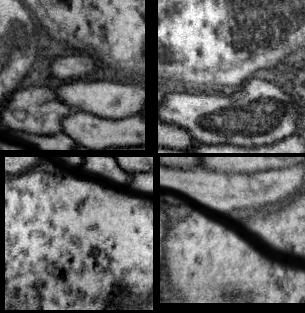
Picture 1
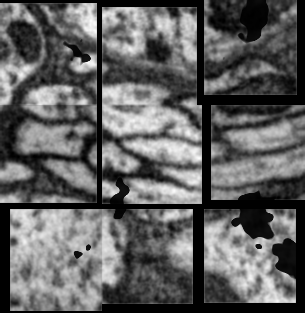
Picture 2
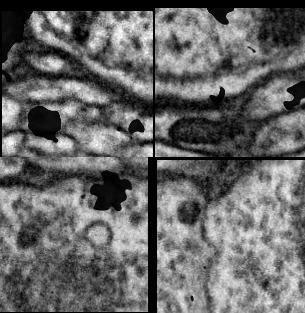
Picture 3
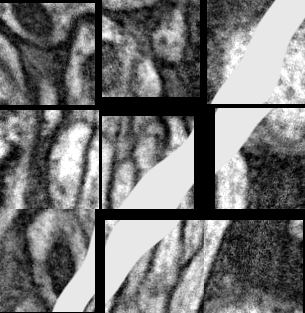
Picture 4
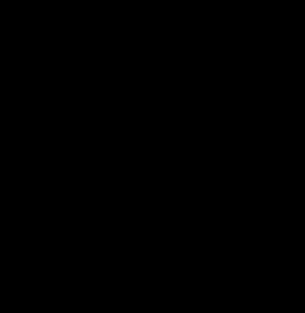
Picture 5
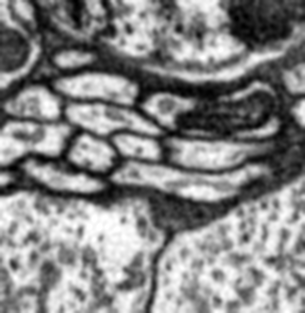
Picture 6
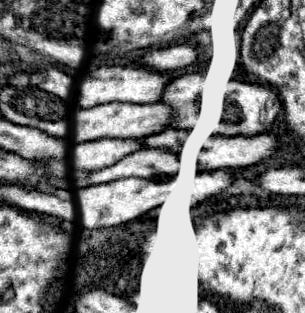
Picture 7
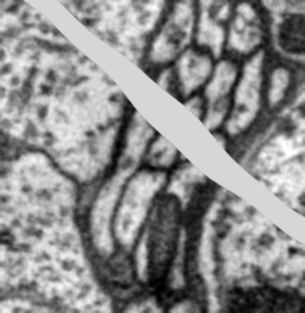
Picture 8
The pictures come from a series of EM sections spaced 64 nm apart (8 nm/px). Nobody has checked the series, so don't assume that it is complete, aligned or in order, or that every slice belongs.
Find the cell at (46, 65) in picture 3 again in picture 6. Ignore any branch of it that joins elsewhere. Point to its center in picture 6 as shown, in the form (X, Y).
(71, 61)

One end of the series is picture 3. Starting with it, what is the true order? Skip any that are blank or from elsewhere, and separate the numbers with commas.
3, 8, 6, 1, 2, 7, 4

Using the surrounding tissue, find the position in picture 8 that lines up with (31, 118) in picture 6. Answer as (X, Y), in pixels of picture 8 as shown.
(227, 37)

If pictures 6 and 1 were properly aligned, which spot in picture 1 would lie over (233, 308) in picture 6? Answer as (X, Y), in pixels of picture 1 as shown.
(246, 279)

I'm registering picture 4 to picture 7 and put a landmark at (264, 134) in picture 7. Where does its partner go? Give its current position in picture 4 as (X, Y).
(122, 27)

